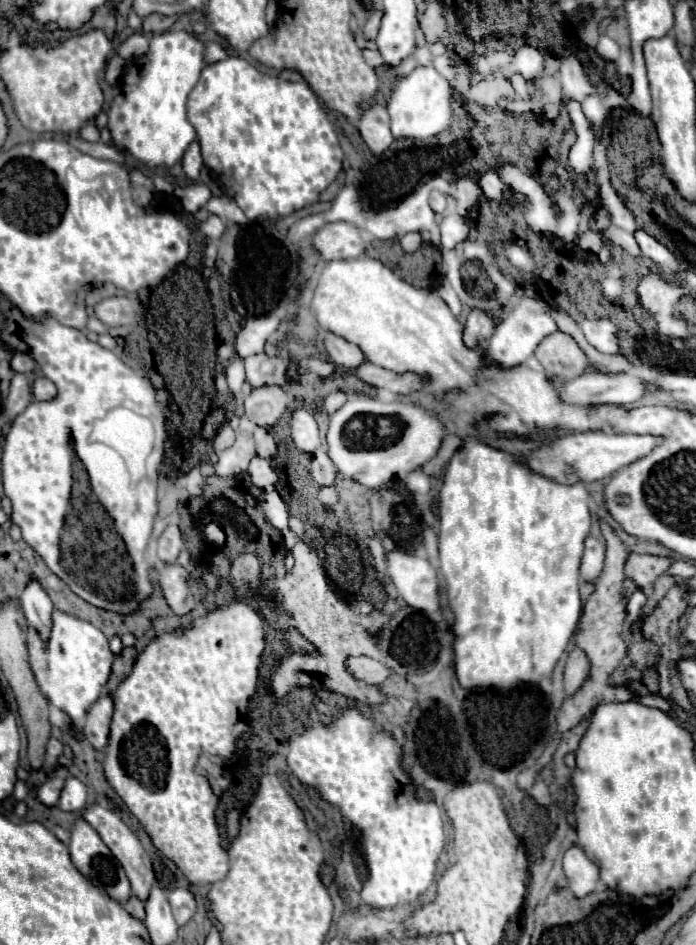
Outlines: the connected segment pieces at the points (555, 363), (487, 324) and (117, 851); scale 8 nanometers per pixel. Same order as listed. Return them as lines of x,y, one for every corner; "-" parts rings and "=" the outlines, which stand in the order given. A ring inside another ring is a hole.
561,330
549,334
549,338
545,338
545,342
535,350
535,356
549,374
559,378
577,378
591,370
587,354
=
471,310
467,322
465,322
465,330
463,330
463,342
467,348
477,348
481,344
487,342
487,338
493,334
495,324
493,320
481,312
481,310
=
91,804
89,808
83,810
83,818
97,830
97,834
101,836
101,840
107,844
107,848
111,850
111,854
119,860
119,864
123,866
129,882
131,882
131,888
133,888
133,894
139,896
143,902
145,898
149,896
149,890
151,890
151,884
155,880
155,874
153,874
153,868
151,868
151,858
149,854
143,850
143,846
139,844
137,836
133,834
133,830
121,820
121,816
113,810
109,810
107,806
103,804

